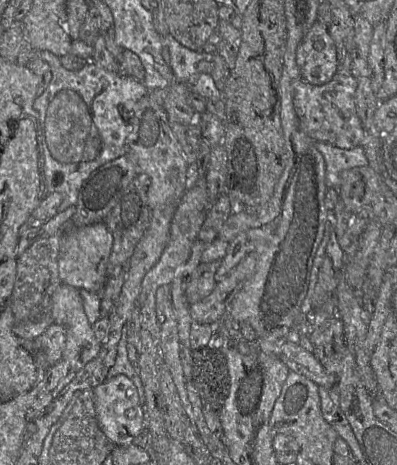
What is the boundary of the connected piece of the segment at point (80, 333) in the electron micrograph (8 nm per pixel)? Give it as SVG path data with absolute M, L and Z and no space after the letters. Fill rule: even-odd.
M60 284L51 297L51 312L53 323L63 326L66 330L63 360L69 364L70 370L77 372L92 361L101 349L101 344L97 341L84 312L79 290L67 284Z

